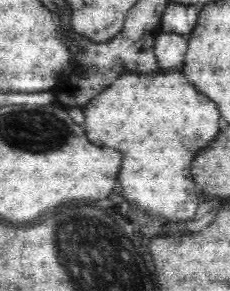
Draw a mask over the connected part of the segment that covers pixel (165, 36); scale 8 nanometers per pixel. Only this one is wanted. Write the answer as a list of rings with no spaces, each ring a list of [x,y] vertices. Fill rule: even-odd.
[[[165,30],[158,32],[154,54],[161,71],[182,70],[187,54],[188,39],[181,33]]]

